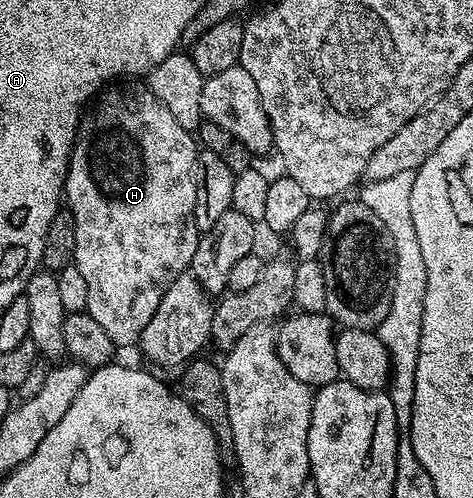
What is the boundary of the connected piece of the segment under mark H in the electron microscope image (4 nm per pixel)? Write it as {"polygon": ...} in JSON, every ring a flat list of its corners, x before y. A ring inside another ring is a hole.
{"polygon":[[130,81,127,87,110,85,105,88,89,104,88,110,78,120,78,132,74,138,74,145,70,149,70,164,66,170,66,185,64,188,64,203,72,213,76,225,76,249,74,250,73,266,80,269,84,281,88,284,88,305,85,314,92,316,108,337,119,348,126,347,129,343,137,344,144,333,144,325,152,321,152,313,156,313,164,293,168,293,168,285,176,281,189,268,192,257,196,257,200,232,194,220,196,209,196,185,194,184,194,156,196,154,196,139,191,132,178,124,176,117,164,109,162,102,151,93,149,86,137,87,137,82]]}

